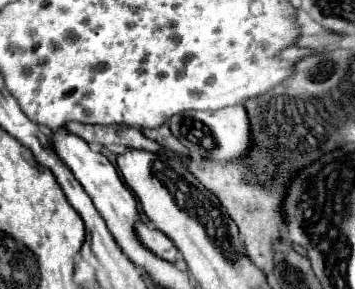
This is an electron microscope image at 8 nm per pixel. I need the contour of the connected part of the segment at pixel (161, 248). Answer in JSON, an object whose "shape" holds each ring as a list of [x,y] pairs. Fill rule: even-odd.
{"shape":[[[138,223],[136,231],[138,231],[140,241],[142,241],[152,253],[156,253],[158,257],[162,257],[162,259],[166,259],[166,261],[170,261],[170,263],[178,263],[178,261],[180,261],[178,249],[174,247],[174,243],[172,243],[162,231],[158,231],[158,229],[148,229],[144,223]]]}

